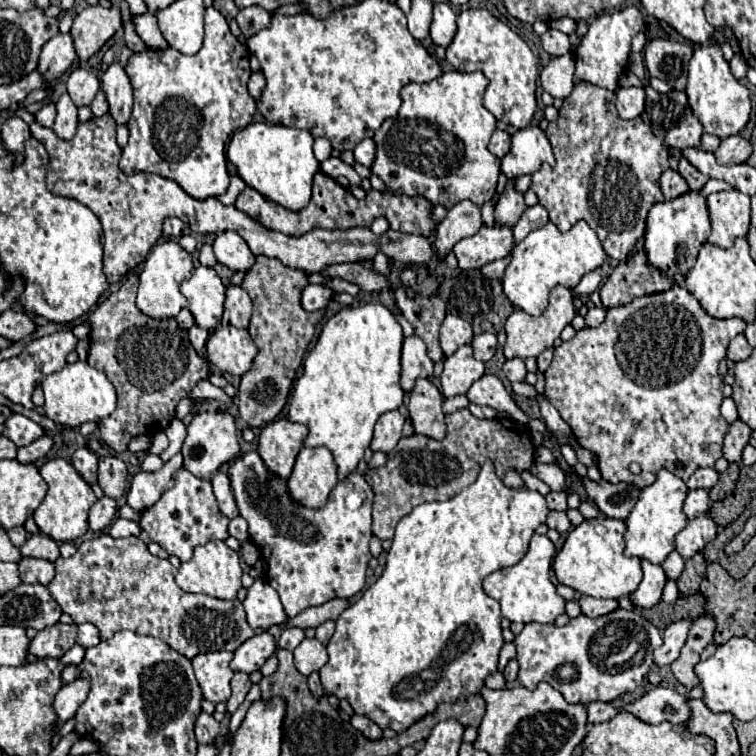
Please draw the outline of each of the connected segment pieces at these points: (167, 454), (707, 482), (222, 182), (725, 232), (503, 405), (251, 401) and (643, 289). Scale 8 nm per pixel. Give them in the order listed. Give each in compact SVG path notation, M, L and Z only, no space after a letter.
M173 419L171 425L165 429L165 433L167 433L167 437L169 437L169 447L159 455L159 457L163 459L163 463L167 463L167 461L181 449L183 441L185 441L187 429L185 429L185 425L183 425L179 419Z
M701 467L701 469L697 469L691 477L689 477L689 481L687 481L687 487L689 489L711 489L715 483L717 483L717 479L719 479L719 473L715 471L715 469L711 469L711 467Z
M207 7L205 11L205 41L197 55L187 57L173 47L167 49L145 49L141 53L133 53L125 65L127 75L133 85L135 103L129 119L129 143L123 149L119 167L123 173L157 173L175 181L187 195L193 199L205 201L209 197L219 197L229 187L227 173L227 155L225 147L231 135L237 129L243 129L251 123L257 101L251 97L247 89L247 81L251 77L249 67L249 51L247 45L241 43L227 25L227 19L215 9Z
M721 191L721 193L711 193L707 197L707 207L711 215L711 235L709 243L719 245L723 249L729 249L737 237L747 237L749 233L749 219L751 219L751 197L741 191Z
M483 375L481 379L477 379L469 387L467 399L471 403L477 403L477 405L489 405L497 411L509 411L511 417L525 427L529 423L529 417L515 405L515 401L511 399L507 389L503 387L503 383L495 375Z
M257 257L255 265L247 271L243 289L253 299L253 317L249 333L259 349L253 367L241 377L239 385L239 413L251 427L263 427L271 423L287 403L295 371L299 369L305 349L315 333L317 321L323 317L321 311L307 313L301 303L301 289L307 285L307 273L281 265L279 259Z
M637 251L625 263L615 267L599 295L603 307L609 309L629 305L637 297L669 291L671 287L675 287L675 281L667 279L653 265L649 265L645 251Z

